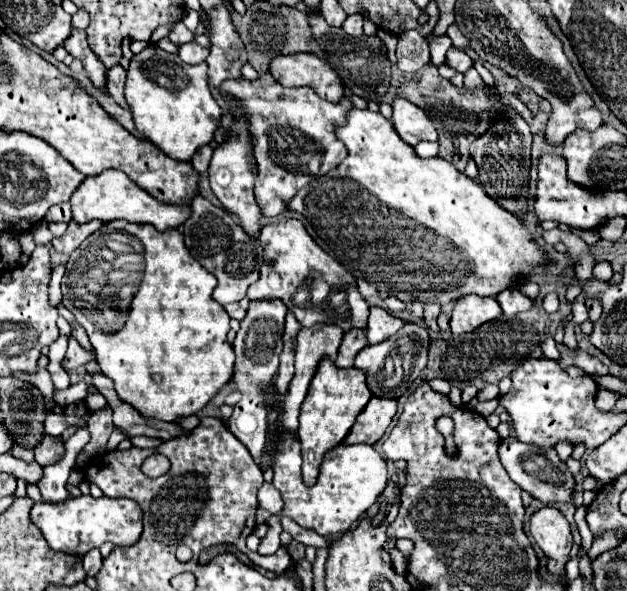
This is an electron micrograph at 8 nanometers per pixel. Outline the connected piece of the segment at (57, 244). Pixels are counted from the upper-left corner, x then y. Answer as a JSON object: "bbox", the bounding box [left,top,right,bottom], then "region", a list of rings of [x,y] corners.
{"bbox":[52,220,102,254],"region":[[[90,220],[86,224],[74,224],[70,222],[68,224],[68,230],[60,236],[60,238],[54,238],[52,240],[52,248],[56,252],[64,252],[64,254],[70,254],[74,252],[94,230],[98,230],[102,226],[100,220]]]}

